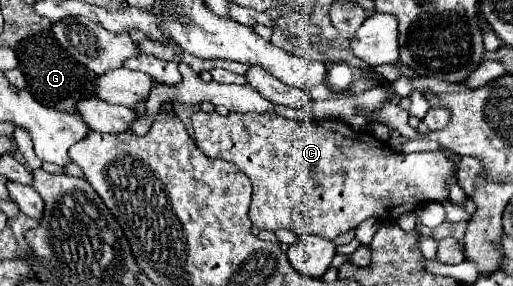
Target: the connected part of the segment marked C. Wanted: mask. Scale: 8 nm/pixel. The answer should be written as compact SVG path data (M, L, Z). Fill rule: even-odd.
M196 112L192 116L192 126L194 126L194 134L196 134L196 146L208 158L226 160L226 162L238 166L250 178L250 182L254 186L252 204L250 204L250 212L248 212L252 224L258 226L260 230L272 230L272 232L278 230L278 228L288 228L288 230L292 230L300 238L308 236L308 234L314 234L314 236L322 236L322 238L330 238L332 240L332 238L336 238L336 236L340 236L340 234L344 234L348 230L354 230L366 218L398 220L402 214L414 212L420 204L426 204L426 202L446 202L450 198L450 184L452 184L454 172L456 172L454 160L444 150L438 150L438 152L418 152L418 154L400 154L400 152L390 150L388 144L384 144L382 140L376 140L372 134L368 138L366 134L356 132L354 128L344 124L342 120L312 120L310 124L302 124L302 122L292 122L288 118L276 116L272 112L230 112L226 116L218 114L218 112L212 112L212 114Z

